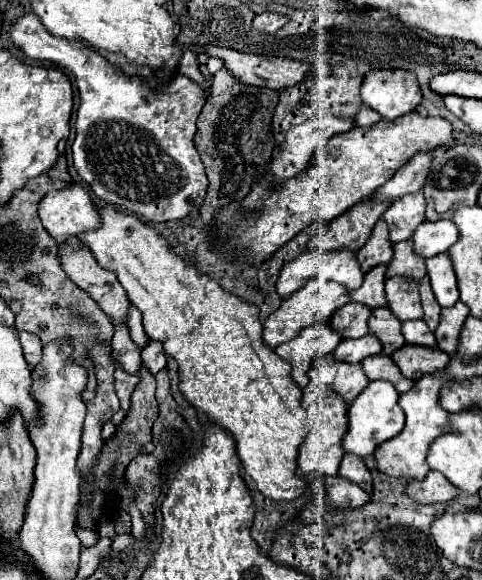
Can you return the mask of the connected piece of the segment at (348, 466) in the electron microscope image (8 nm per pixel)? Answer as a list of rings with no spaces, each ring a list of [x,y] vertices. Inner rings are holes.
[[[351,453],[343,455],[343,461],[339,465],[339,477],[347,479],[351,483],[357,483],[361,489],[371,493],[371,475],[361,457],[355,457]]]

